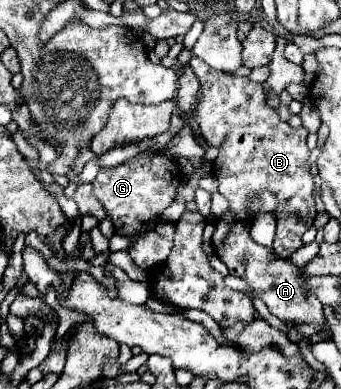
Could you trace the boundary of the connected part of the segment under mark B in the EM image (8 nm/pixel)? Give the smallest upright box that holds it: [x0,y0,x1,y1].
[189,55,315,259]

